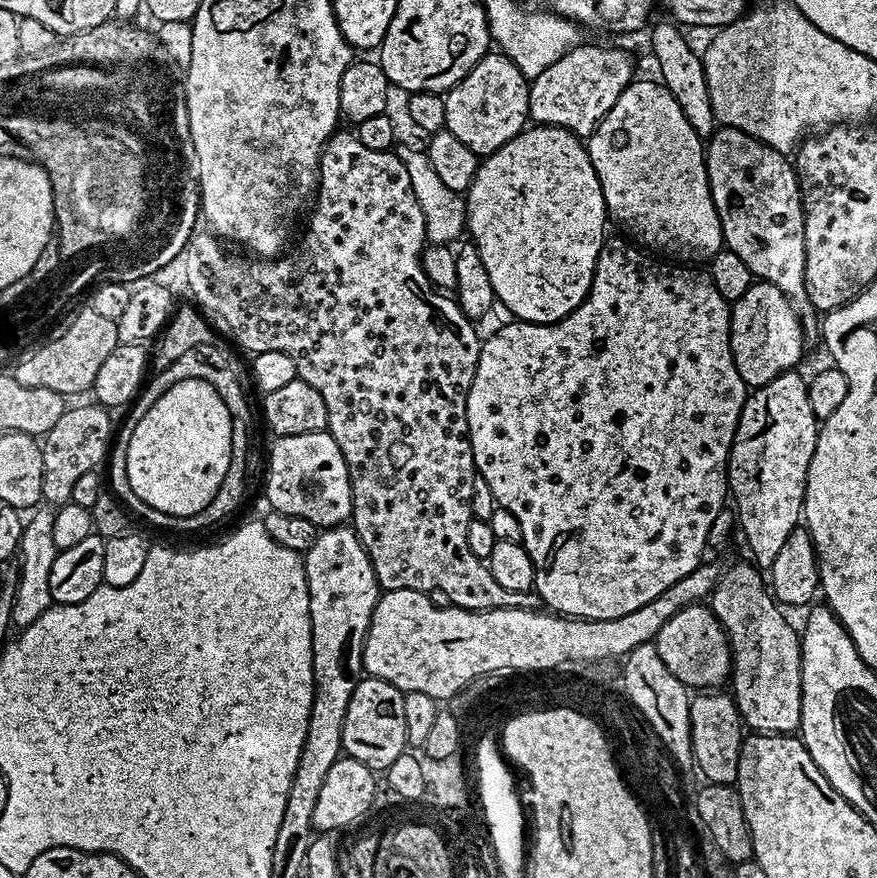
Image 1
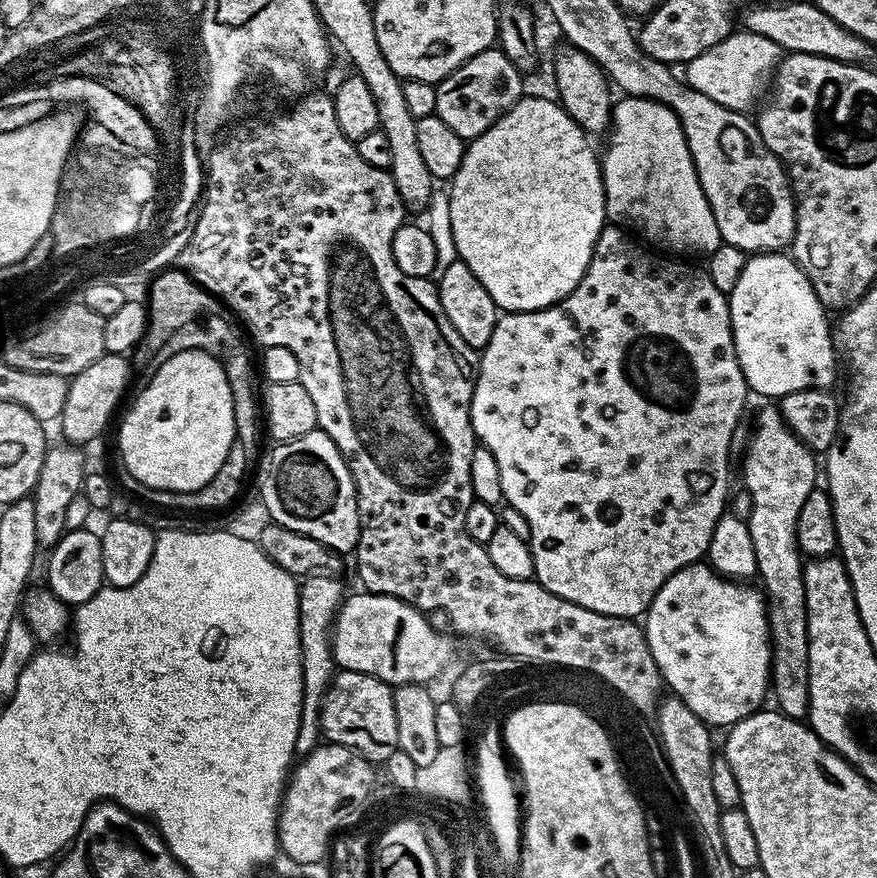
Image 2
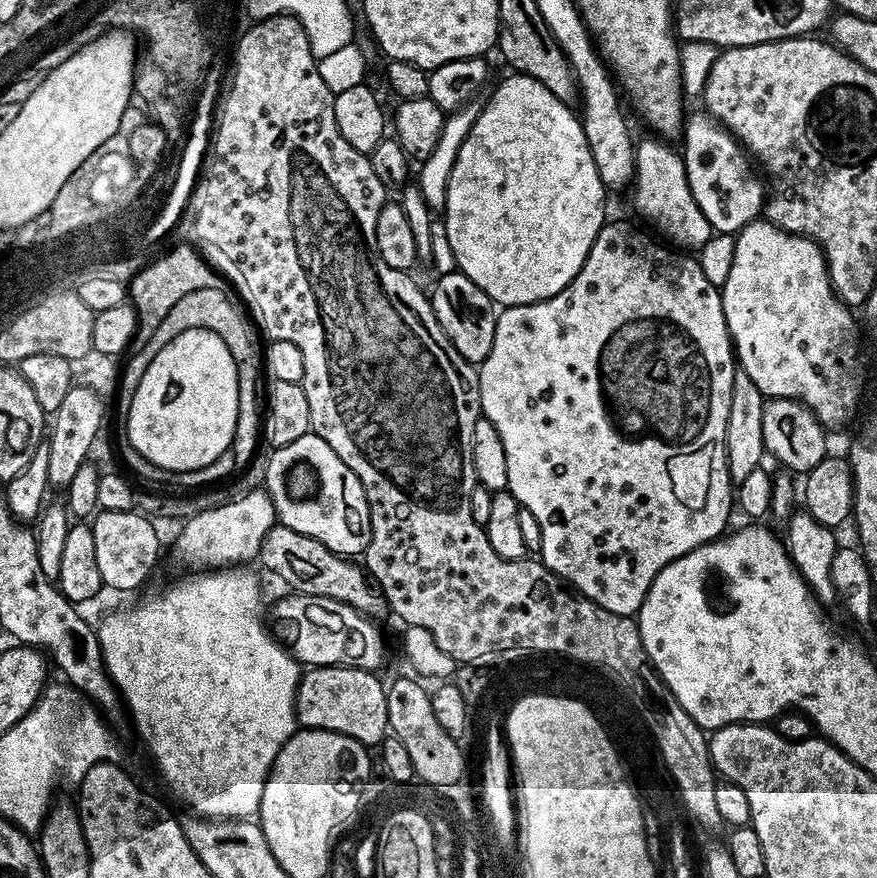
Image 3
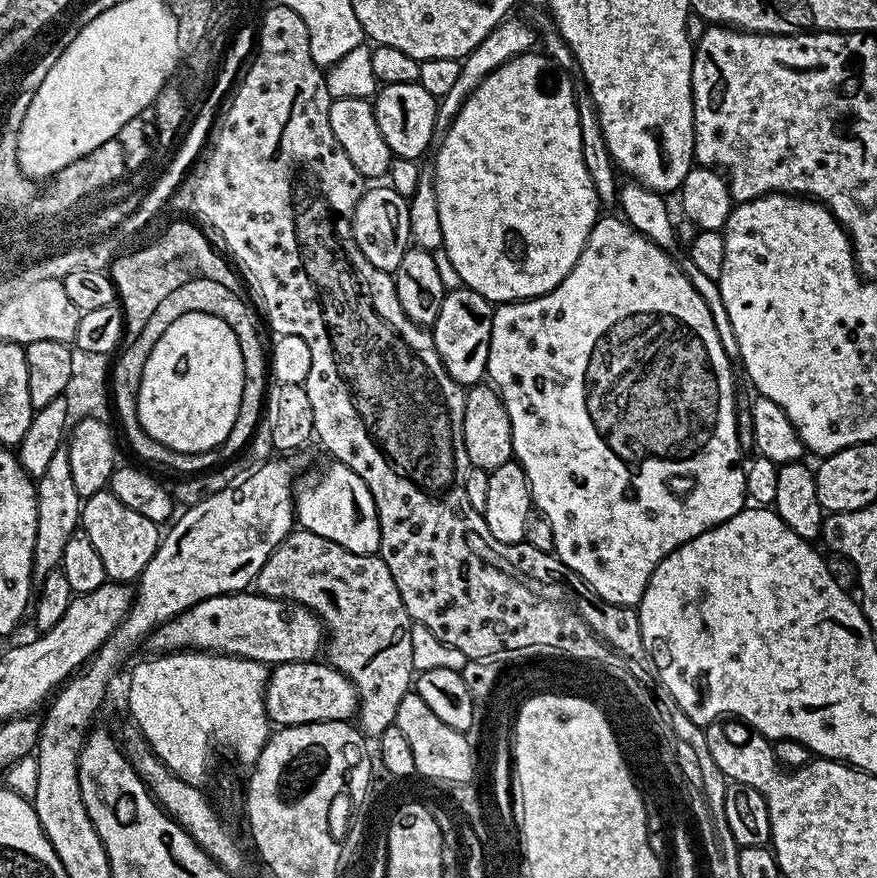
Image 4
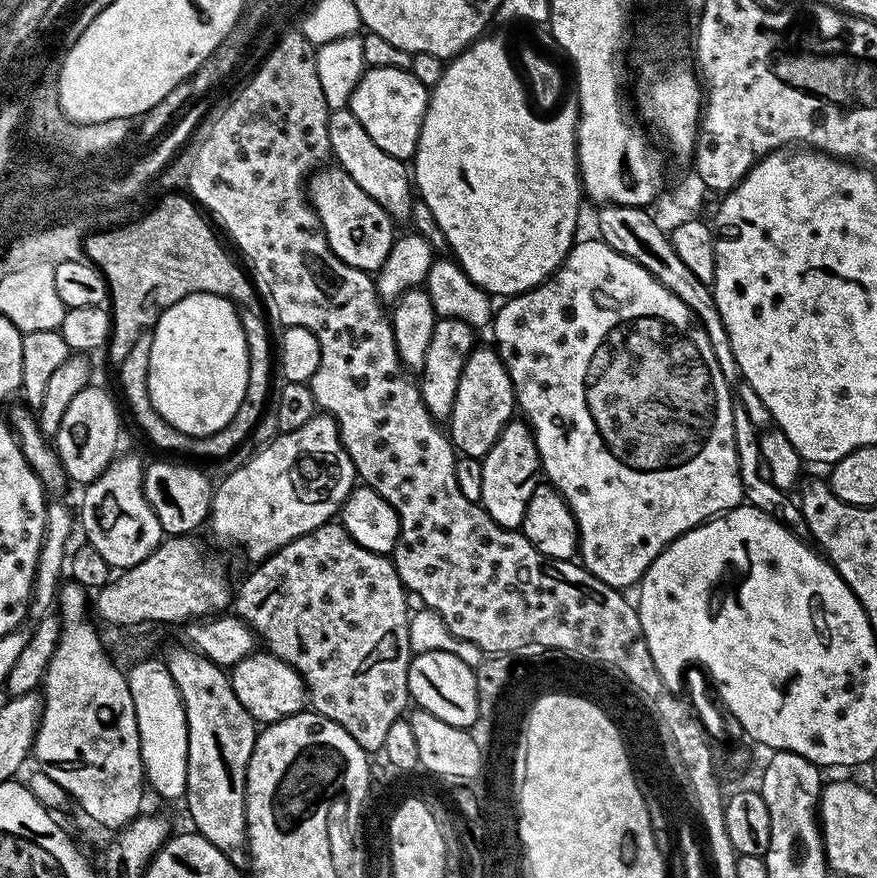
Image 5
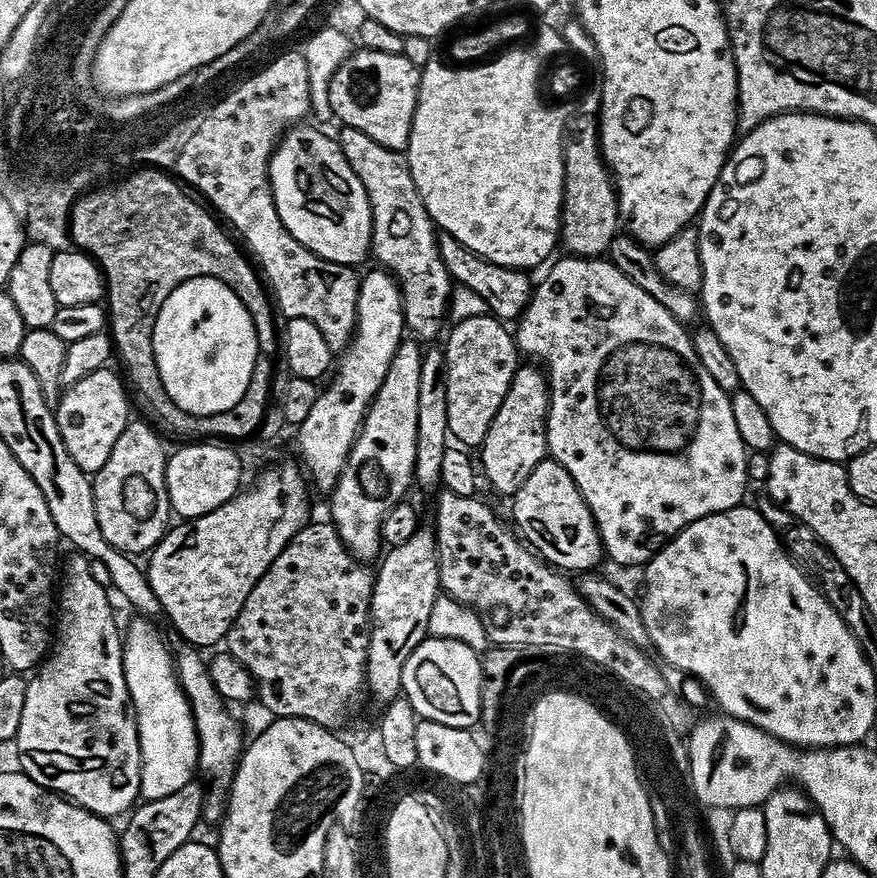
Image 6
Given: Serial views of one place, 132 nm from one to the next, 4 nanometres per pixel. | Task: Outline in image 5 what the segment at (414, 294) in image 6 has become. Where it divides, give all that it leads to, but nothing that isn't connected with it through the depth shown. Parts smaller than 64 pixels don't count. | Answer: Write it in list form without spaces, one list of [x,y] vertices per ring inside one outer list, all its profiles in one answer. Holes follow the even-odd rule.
[[[349,107],[329,111],[326,134],[330,134],[331,159],[340,169],[346,174],[350,174],[350,178],[354,178],[354,182],[358,182],[358,186],[362,186],[362,190],[366,190],[366,194],[370,194],[370,198],[374,198],[374,202],[378,202],[380,208],[392,216],[393,221],[407,221],[414,201],[414,180],[410,175],[409,165],[403,160],[386,154],[386,150],[382,150],[382,146],[378,146],[378,142],[374,142],[374,138],[370,138],[370,134],[366,134],[362,122],[358,122],[358,118],[354,118],[352,109]]]

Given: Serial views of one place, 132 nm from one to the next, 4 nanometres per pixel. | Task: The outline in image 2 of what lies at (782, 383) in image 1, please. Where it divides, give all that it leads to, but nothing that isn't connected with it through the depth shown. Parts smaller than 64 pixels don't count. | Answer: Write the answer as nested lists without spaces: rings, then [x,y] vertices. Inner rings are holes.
[[[776,406],[764,408],[757,414],[756,429],[751,429],[742,455],[742,488],[748,492],[752,503],[752,512],[746,523],[750,538],[754,538],[754,558],[758,558],[758,584],[768,606],[768,633],[772,641],[772,698],[775,698],[775,707],[784,716],[802,720],[808,715],[810,642],[806,622],[805,561],[800,547],[796,545],[796,527],[798,513],[806,503],[806,497],[818,484],[818,460],[789,430]]]

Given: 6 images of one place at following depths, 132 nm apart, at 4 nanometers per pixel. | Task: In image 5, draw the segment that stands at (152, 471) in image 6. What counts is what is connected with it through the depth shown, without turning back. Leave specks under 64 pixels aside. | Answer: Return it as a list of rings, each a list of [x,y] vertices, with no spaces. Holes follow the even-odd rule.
[[[120,454],[93,484],[83,489],[80,512],[78,508],[78,524],[84,527],[83,539],[106,558],[113,570],[138,566],[166,536],[144,493],[144,469],[145,465],[134,457]]]

